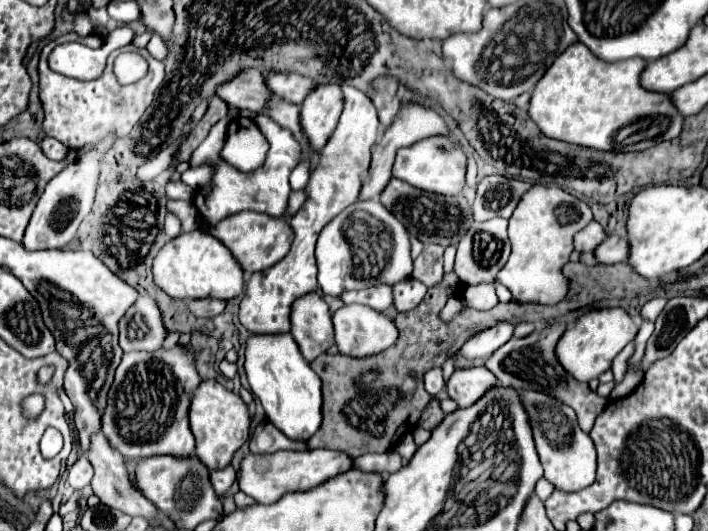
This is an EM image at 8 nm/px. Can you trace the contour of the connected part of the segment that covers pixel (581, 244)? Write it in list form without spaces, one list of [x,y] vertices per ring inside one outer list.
[[[592,222],[574,236],[574,246],[578,252],[594,252],[594,248],[598,248],[598,244],[602,244],[604,238],[606,238],[606,232],[602,224]]]

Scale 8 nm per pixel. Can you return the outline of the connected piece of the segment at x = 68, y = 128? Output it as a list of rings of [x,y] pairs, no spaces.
[[[78,34],[58,37],[49,42],[39,54],[39,96],[42,104],[44,104],[44,132],[46,132],[46,136],[52,136],[52,138],[56,138],[62,144],[72,146],[72,148],[98,144],[98,140],[102,140],[102,136],[110,136],[110,132],[114,128],[118,128],[120,138],[128,136],[130,130],[134,128],[134,124],[144,114],[144,110],[150,106],[156,88],[164,80],[164,64],[160,60],[156,60],[146,48],[136,48],[134,44],[128,44],[128,52],[138,52],[140,56],[144,56],[148,60],[150,68],[148,68],[148,74],[142,80],[132,84],[122,86],[112,72],[114,58],[120,52],[112,52],[108,56],[108,64],[106,64],[104,74],[96,80],[90,80],[90,82],[68,78],[64,74],[58,74],[58,72],[50,70],[48,56],[56,45],[64,42],[90,44],[90,40],[92,38],[80,38]]]

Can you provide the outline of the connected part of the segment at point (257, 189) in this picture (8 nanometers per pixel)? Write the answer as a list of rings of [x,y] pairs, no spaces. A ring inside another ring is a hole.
[[[258,114],[255,118],[255,123],[259,127],[260,131],[266,140],[270,142],[270,150],[268,150],[268,158],[264,162],[264,166],[260,166],[258,170],[250,172],[250,174],[244,174],[244,172],[238,172],[236,168],[232,168],[226,160],[220,158],[220,152],[222,152],[222,144],[226,140],[226,128],[228,128],[228,118],[222,118],[208,134],[208,138],[194,150],[192,154],[192,160],[190,164],[210,164],[214,166],[214,176],[212,180],[202,186],[200,190],[196,190],[194,194],[194,206],[198,208],[200,216],[202,216],[202,222],[204,222],[204,228],[202,232],[208,232],[208,228],[212,224],[218,224],[220,220],[224,220],[226,216],[232,216],[232,214],[238,214],[242,210],[252,210],[252,212],[264,212],[264,214],[270,214],[270,216],[284,216],[286,214],[286,208],[288,208],[288,196],[290,196],[290,172],[294,170],[294,166],[298,164],[300,156],[302,156],[302,150],[300,150],[300,144],[294,140],[294,136],[280,128],[276,122],[272,122],[268,116],[264,114]]]

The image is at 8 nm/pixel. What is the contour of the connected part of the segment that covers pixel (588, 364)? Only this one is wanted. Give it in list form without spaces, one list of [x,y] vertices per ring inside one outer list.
[[[602,308],[602,310],[590,310],[582,314],[574,326],[566,328],[562,334],[562,340],[558,340],[556,356],[562,368],[574,376],[578,382],[590,382],[592,378],[598,378],[602,372],[606,372],[612,366],[614,356],[634,340],[638,332],[636,322],[622,310],[622,308]]]

